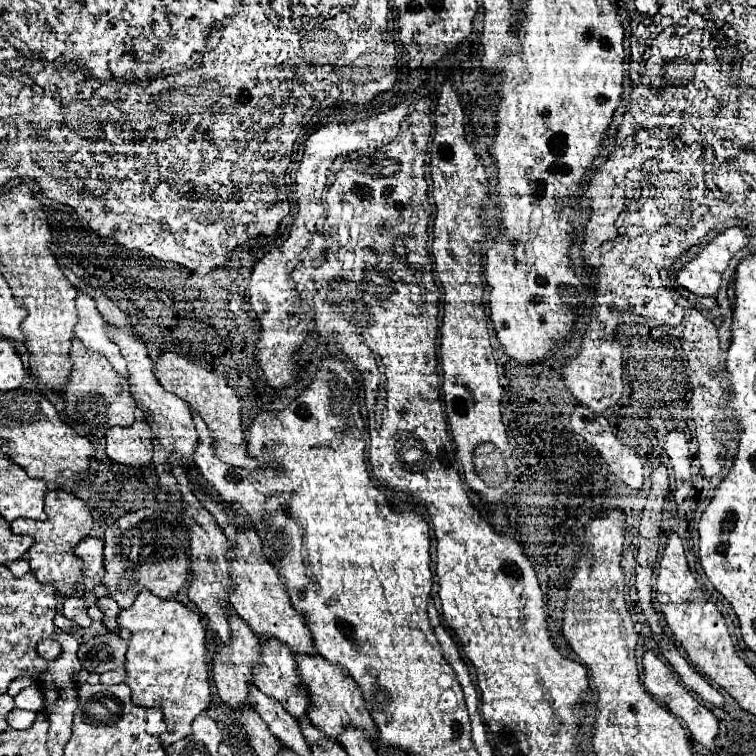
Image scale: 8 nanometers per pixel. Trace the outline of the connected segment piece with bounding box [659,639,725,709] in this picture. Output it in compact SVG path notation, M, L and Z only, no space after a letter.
M661 639L661 641L659 641L659 647L661 647L663 657L671 663L671 667L673 667L675 673L681 677L681 681L683 681L685 687L693 689L705 703L709 703L709 705L713 705L713 707L719 707L719 709L725 707L723 695L721 695L703 675L699 675L699 673L685 661L685 657L677 651L677 647L673 645L673 641Z

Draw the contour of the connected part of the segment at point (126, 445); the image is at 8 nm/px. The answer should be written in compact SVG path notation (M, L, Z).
M135 421L129 427L111 427L105 433L107 455L123 465L145 465L153 457L153 439L145 421Z

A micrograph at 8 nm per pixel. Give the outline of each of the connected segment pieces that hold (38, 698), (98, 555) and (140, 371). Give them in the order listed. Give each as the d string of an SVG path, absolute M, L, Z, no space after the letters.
M31 685L27 689L23 689L17 697L15 697L15 705L19 709L27 709L27 711L41 711L43 709L43 691L39 685Z
M85 537L75 545L73 553L83 561L83 583L85 583L83 599L85 599L85 607L91 607L91 605L97 603L93 587L99 585L101 577L105 575L105 569L103 569L103 541L93 539L93 537Z
M107 325L107 335L109 339L119 345L121 355L127 361L127 371L129 371L129 385L131 385L131 395L133 401L137 405L137 409L141 409L143 417L147 419L147 423L151 425L153 433L159 429L158 446L167 455L175 455L175 457L185 457L185 459L193 459L193 451L197 445L197 431L193 425L193 417L189 411L189 405L179 399L173 393L167 393L153 375L153 361L147 355L147 345L141 341L139 335L135 335L133 331L125 331L119 329L115 325Z

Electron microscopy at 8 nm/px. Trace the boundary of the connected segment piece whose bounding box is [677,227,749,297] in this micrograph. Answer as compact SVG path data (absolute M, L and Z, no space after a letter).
M731 227L719 233L713 243L701 249L685 267L677 273L677 281L687 291L695 293L697 297L711 297L719 291L723 281L723 271L727 269L729 261L749 245L749 239L743 229Z

